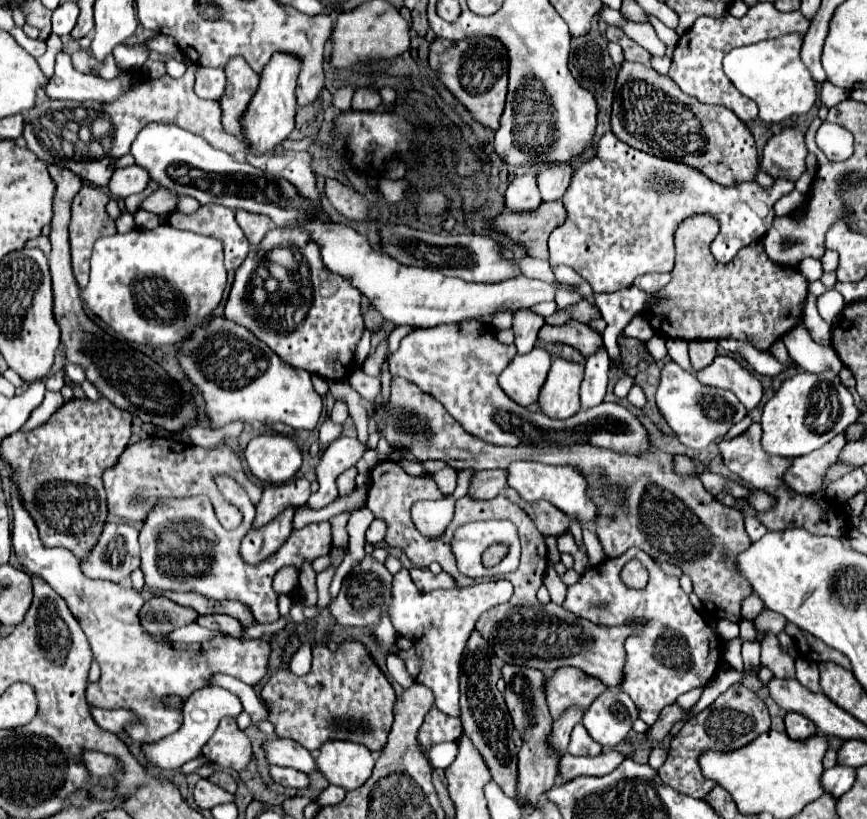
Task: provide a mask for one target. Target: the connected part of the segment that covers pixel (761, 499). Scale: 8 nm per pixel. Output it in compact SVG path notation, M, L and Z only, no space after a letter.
M755 489L751 491L751 494L747 499L750 505L759 512L771 509L776 503L774 497L772 497L770 494Z

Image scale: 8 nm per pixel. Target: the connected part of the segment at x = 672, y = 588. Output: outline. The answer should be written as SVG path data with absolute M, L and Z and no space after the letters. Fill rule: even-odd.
M628 549L620 557L592 567L580 577L578 583L568 587L562 607L572 611L576 617L606 627L624 625L628 619L636 617L648 619L642 637L626 639L626 665L624 679L620 683L620 691L630 695L638 709L638 717L648 727L656 723L662 707L672 705L678 695L706 685L720 667L722 641L716 641L704 617L692 607L688 595L678 583L678 577L664 573L658 563L640 549ZM632 559L638 559L650 573L644 589L630 589L620 581L622 565Z

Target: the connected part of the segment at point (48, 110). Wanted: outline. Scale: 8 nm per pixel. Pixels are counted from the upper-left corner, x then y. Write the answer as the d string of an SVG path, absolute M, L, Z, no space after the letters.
M190 63L188 71L180 79L172 79L168 75L158 79L138 75L138 81L112 103L46 101L32 107L28 115L24 111L22 137L30 151L34 151L44 163L60 165L98 187L108 183L110 175L114 173L114 161L130 151L136 135L152 121L178 125L190 133L198 133L216 149L244 157L248 153L248 145L222 129L222 111L218 101L204 101L194 95L194 71L196 65Z

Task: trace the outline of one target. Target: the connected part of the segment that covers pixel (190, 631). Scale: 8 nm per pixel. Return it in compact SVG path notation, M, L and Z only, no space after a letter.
M192 623L192 625L186 625L182 629L176 629L176 631L170 631L166 635L168 641L180 641L180 643L200 643L200 641L206 641L210 637L218 637L222 633L216 633L216 631L210 631L210 629L204 629L200 627L198 623Z

